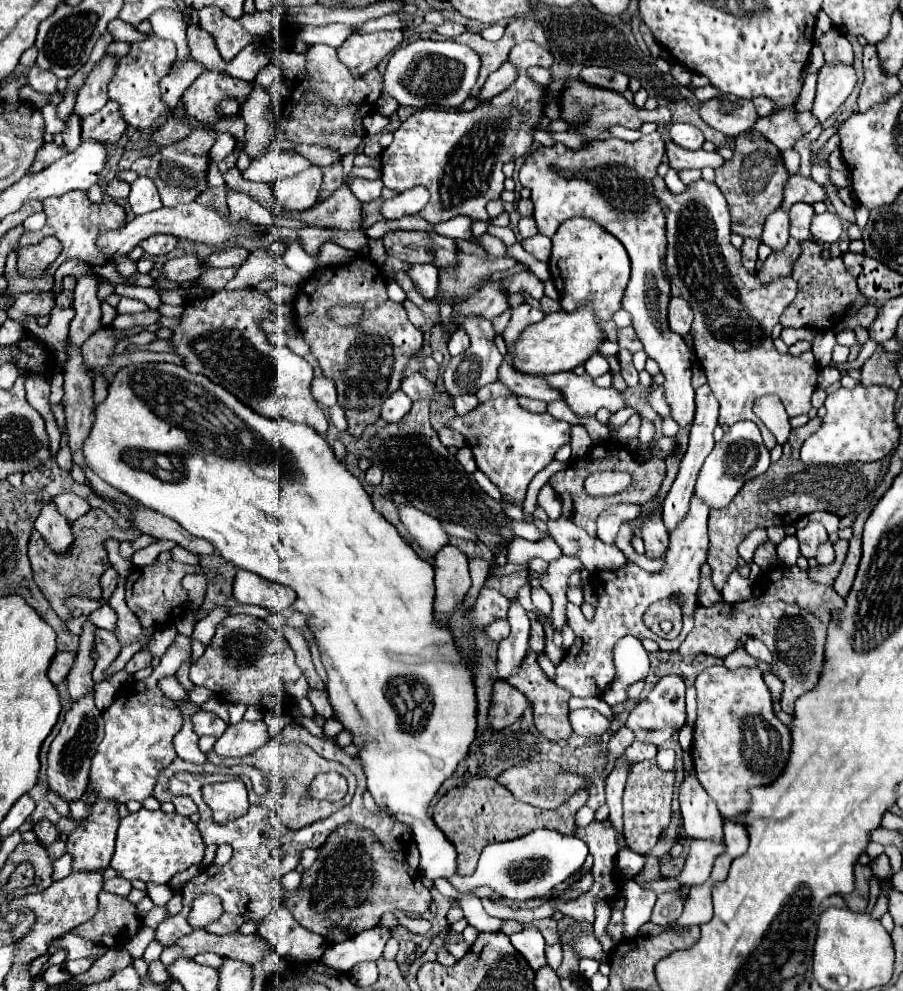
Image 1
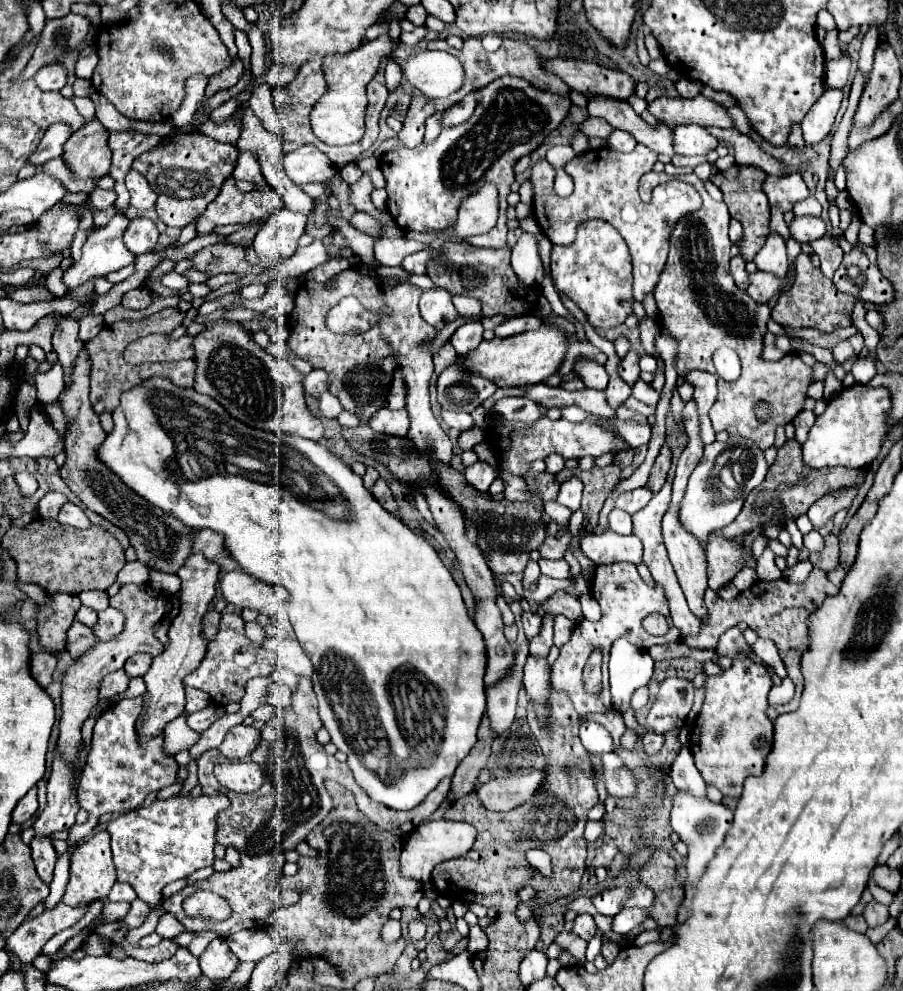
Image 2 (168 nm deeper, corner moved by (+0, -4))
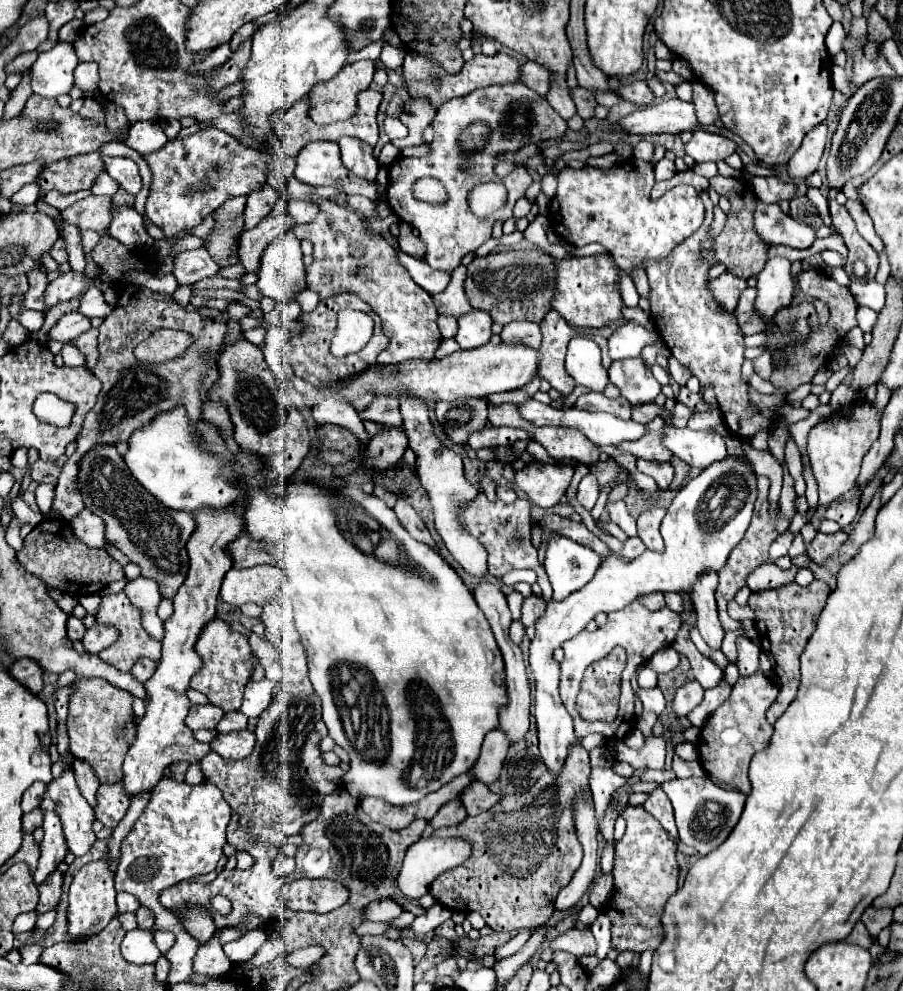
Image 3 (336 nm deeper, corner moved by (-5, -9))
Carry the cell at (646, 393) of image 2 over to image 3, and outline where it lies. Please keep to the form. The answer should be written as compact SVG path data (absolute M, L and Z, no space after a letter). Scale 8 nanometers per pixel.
M625 358L609 366L609 380L621 390L633 406L655 402L661 392L661 384L651 376L651 370L641 358Z

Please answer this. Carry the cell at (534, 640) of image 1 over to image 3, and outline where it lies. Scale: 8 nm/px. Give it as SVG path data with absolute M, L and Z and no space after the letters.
M537 596L525 598L523 608L521 608L521 622L523 622L523 626L525 628L535 626L537 618L541 618L545 614L545 606L547 606L547 602L543 598L537 598Z

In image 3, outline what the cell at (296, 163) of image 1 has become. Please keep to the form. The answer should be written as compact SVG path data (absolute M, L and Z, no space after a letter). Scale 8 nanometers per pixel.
M309 142L297 154L295 178L311 186L333 186L345 194L361 194L377 200L377 192L369 180L357 178L345 170L335 142Z

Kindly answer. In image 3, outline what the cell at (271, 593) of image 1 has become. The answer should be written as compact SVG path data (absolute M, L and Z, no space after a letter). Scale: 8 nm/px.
M273 564L253 566L245 570L231 568L225 574L221 586L221 600L231 606L243 606L253 602L257 606L265 606L279 592L279 584L283 578L283 568Z

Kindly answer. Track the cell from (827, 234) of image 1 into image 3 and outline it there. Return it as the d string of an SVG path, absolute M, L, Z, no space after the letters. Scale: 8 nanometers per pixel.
M757 204L755 228L771 246L785 244L797 250L805 250L811 248L811 244L815 242L815 228L789 218L777 204Z

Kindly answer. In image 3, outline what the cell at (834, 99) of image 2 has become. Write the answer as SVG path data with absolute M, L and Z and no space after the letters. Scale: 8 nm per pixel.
M821 122L803 138L801 148L789 160L789 174L793 178L805 178L817 170L817 164L825 150L827 134L829 134L829 124Z

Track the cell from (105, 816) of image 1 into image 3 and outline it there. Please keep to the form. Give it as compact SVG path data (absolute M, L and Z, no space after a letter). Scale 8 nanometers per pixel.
M111 856L93 860L85 864L73 878L69 888L69 908L67 908L67 920L69 920L69 934L73 940L79 940L85 934L97 934L103 930L109 920L117 914L115 904L115 872L111 870Z

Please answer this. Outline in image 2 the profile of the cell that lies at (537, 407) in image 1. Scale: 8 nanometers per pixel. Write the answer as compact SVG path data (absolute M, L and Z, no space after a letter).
M504 397L496 401L492 413L508 421L522 421L522 423L534 423L540 419L540 407L528 397Z

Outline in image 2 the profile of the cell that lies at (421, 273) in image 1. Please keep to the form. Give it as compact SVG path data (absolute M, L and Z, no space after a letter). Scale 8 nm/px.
M440 287L424 291L420 299L420 313L424 321L436 329L442 329L446 323L452 323L458 317L458 311L450 301L450 293Z

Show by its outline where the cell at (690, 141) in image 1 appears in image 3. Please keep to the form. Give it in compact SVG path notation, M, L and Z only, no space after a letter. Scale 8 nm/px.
M695 130L693 138L685 144L685 154L689 154L695 162L717 162L725 160L729 154L733 154L737 144L725 136L711 134L705 130Z

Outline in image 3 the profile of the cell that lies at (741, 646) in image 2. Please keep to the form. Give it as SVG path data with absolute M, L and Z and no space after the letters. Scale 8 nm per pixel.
M757 476L759 484L759 496L757 496L757 502L755 502L755 510L753 510L753 518L751 518L751 524L749 524L749 530L745 532L745 538L737 544L737 548L733 548L733 552L729 554L725 566L719 570L719 586L717 586L717 608L719 608L719 620L723 624L723 630L725 632L731 632L731 630L743 630L743 626L737 622L737 620L731 620L729 614L727 614L727 602L745 586L745 580L747 576L761 564L767 562L769 558L769 546L771 542L783 534L787 528L789 528L789 520L781 518L777 514L775 520L769 520L769 504L767 504L767 494L769 494L769 478L767 476Z

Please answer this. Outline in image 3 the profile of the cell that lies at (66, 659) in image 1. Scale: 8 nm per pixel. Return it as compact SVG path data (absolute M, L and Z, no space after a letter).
M21 658L9 668L9 672L15 680L19 680L33 694L39 694L43 690L43 672L41 672L41 666L35 660Z

